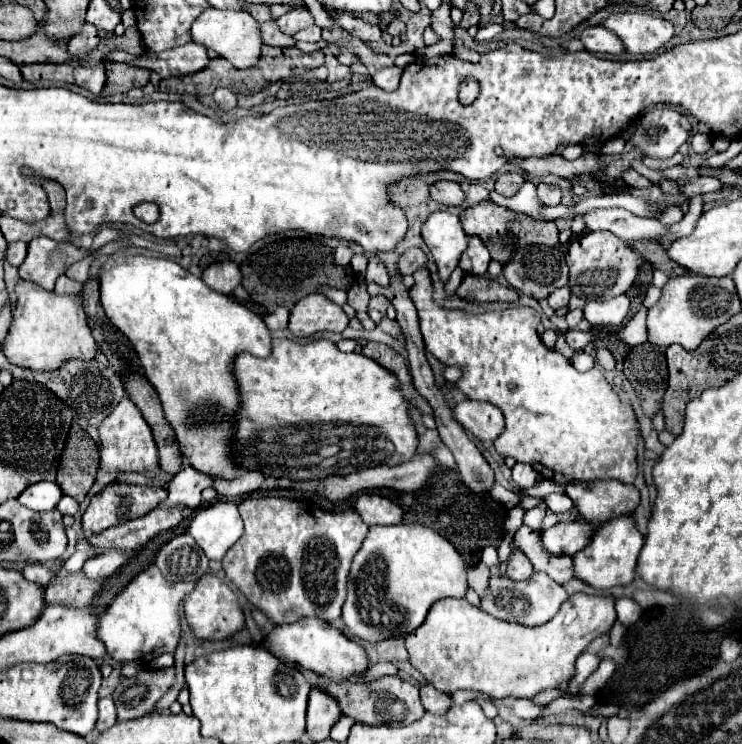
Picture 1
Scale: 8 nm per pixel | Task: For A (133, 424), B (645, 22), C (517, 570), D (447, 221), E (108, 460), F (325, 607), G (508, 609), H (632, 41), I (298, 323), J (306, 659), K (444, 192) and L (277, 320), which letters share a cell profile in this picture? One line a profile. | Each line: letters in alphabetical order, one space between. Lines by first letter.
A E
B H
C
D
F
G
I
J
K
L

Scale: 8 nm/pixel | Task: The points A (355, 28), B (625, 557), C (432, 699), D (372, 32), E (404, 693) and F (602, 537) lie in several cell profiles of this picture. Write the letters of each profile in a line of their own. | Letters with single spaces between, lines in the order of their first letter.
A D
B F
C
E

